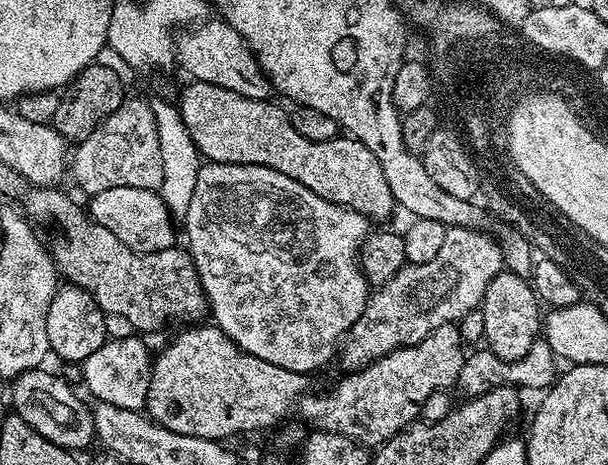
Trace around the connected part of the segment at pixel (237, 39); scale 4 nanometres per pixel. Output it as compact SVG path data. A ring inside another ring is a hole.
M211 18L206 22L196 23L190 30L192 32L178 37L177 64L188 72L191 80L209 82L213 86L245 94L245 98L265 100L272 95L271 82L252 54L245 38L241 38L241 34L237 34L237 30L233 30L222 18Z

